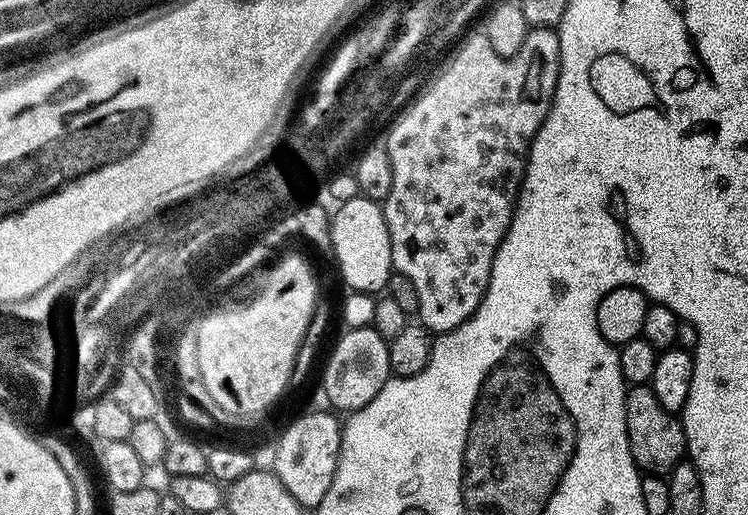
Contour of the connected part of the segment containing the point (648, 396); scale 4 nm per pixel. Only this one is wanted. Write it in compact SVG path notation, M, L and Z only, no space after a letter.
M633 384L624 393L626 430L630 442L632 461L641 473L667 477L672 467L685 459L688 437L681 417L668 412L648 384Z

